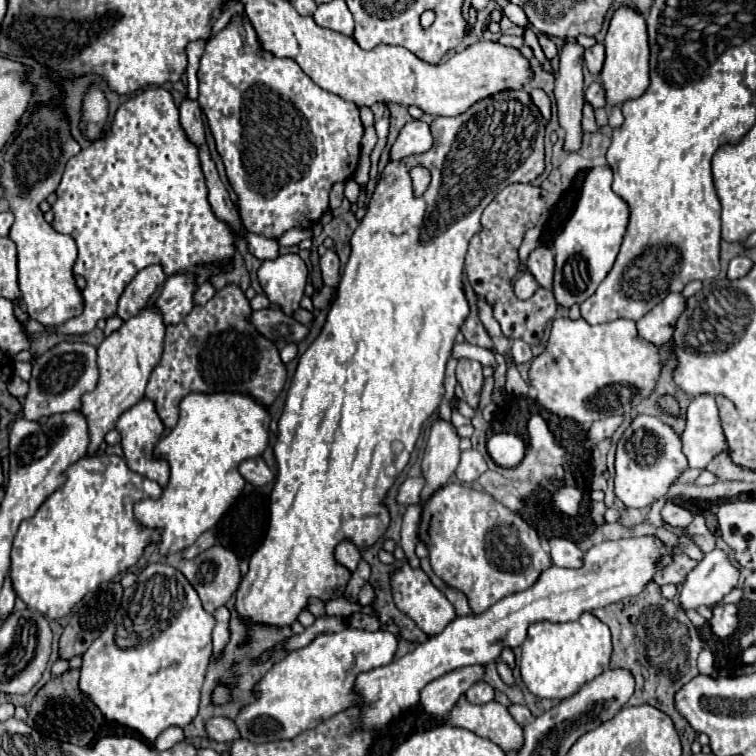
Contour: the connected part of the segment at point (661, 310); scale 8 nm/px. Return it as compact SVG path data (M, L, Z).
M669 293L659 305L655 305L647 315L637 321L639 335L655 347L665 345L671 339L675 321L683 311L683 305L685 297L681 293Z

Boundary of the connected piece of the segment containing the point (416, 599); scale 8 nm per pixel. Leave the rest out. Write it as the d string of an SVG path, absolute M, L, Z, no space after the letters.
M405 563L399 569L395 569L391 573L391 593L393 593L393 601L395 601L397 609L403 611L405 615L409 615L417 623L417 627L423 629L429 637L433 637L435 633L441 633L447 627L447 623L451 623L455 619L453 605L431 583L431 579L427 577L427 573L421 567L413 569L409 563Z

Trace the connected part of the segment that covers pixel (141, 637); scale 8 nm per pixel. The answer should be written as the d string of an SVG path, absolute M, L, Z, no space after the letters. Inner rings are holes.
M167 563L147 565L139 573L137 583L125 589L115 619L109 623L103 635L95 639L93 645L83 653L79 687L91 697L91 701L95 701L95 705L99 705L101 713L107 719L139 731L147 741L153 743L163 729L185 727L197 715L201 685L211 661L213 627L213 613L207 613L203 609L197 591L179 569Z

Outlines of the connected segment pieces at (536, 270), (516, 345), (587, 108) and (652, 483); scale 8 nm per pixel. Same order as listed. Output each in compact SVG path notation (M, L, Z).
M545 245L537 247L531 257L527 259L527 269L533 273L537 279L539 287L551 289L553 287L553 271L555 271L555 261L553 261L553 251Z
M513 339L511 341L511 353L513 353L513 359L515 363L529 363L533 353L531 353L531 347L523 341L523 339Z
M589 103L583 105L583 131L597 131L599 127L595 125L595 115L593 115L593 107Z
M639 415L621 435L615 455L615 497L625 507L645 507L661 499L679 473L687 469L687 459L681 451L681 439L659 417Z

